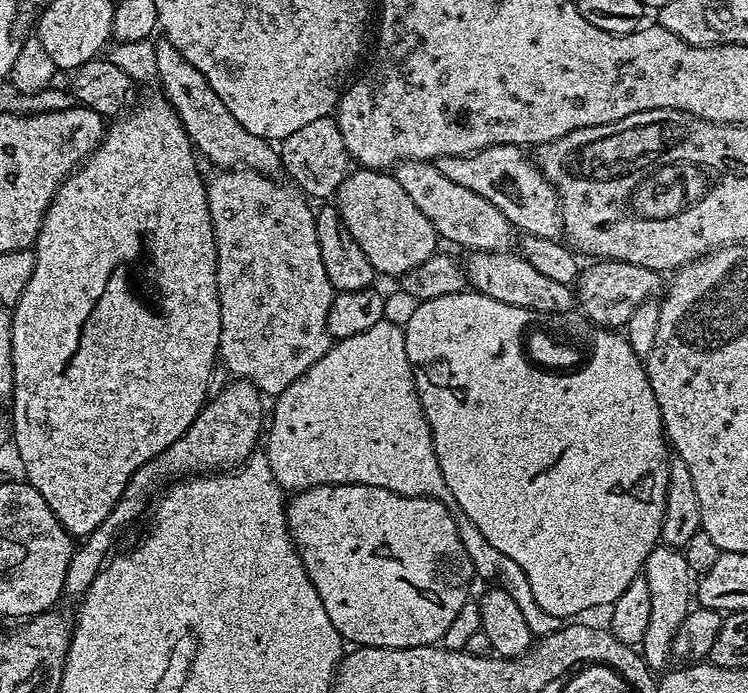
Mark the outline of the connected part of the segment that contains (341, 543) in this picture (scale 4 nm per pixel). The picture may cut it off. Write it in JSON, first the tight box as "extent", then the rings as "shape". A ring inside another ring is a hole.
{"extent":[287,484,474,648],"shape":[[[327,484],[297,491],[296,496],[287,501],[288,533],[296,543],[298,554],[306,566],[306,574],[310,574],[310,582],[314,582],[314,590],[318,590],[318,598],[322,598],[322,606],[326,606],[326,614],[330,614],[330,622],[334,622],[334,630],[349,645],[362,648],[417,648],[427,644],[436,646],[443,641],[450,622],[454,622],[458,610],[470,598],[468,583],[474,580],[470,554],[462,546],[462,538],[458,534],[458,526],[453,509],[440,500],[431,500],[425,496],[403,496],[394,494],[394,490],[382,490],[382,486],[362,486],[361,484]]]}

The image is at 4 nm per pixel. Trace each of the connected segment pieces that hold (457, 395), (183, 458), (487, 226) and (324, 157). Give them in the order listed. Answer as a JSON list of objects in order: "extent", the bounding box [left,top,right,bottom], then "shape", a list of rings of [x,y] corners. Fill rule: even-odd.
[{"extent":[402,290,670,618],"shape":[[[475,290],[442,294],[442,298],[421,300],[415,307],[416,309],[409,314],[408,321],[403,321],[402,324],[406,338],[406,358],[410,358],[418,398],[422,402],[422,410],[426,414],[430,434],[434,438],[434,454],[438,454],[438,466],[442,466],[442,478],[446,478],[446,486],[450,486],[450,494],[454,494],[455,507],[464,512],[466,518],[470,518],[470,522],[474,522],[474,526],[478,526],[478,530],[482,530],[482,534],[486,537],[486,542],[490,542],[490,546],[502,550],[502,554],[506,554],[506,558],[510,558],[512,561],[518,562],[518,566],[522,566],[522,571],[530,581],[530,591],[534,594],[534,602],[538,602],[538,606],[542,606],[542,610],[546,610],[546,614],[561,618],[580,618],[583,617],[580,616],[583,612],[588,612],[591,608],[607,609],[615,600],[622,598],[626,586],[630,586],[630,582],[634,582],[634,578],[643,573],[646,558],[660,544],[660,527],[666,506],[670,448],[666,443],[662,414],[658,410],[658,398],[654,398],[654,390],[648,381],[648,369],[645,361],[638,354],[634,354],[634,350],[630,350],[630,342],[619,331],[609,330],[604,335],[604,340],[600,340],[600,348],[596,348],[596,360],[592,360],[592,364],[588,364],[588,368],[584,368],[584,372],[580,372],[580,376],[568,376],[568,380],[552,380],[552,376],[540,376],[538,373],[532,372],[532,368],[528,368],[528,364],[523,364],[520,361],[518,338],[520,337],[520,324],[524,324],[524,308],[516,308],[514,305],[507,305],[506,302],[496,301],[494,298]]]},{"extent":[65,379,266,597],"shape":[[[233,379],[231,383],[226,385],[217,396],[215,393],[205,403],[198,418],[194,418],[194,422],[186,430],[186,434],[182,438],[178,438],[178,442],[171,444],[165,452],[158,454],[153,460],[146,462],[146,466],[142,466],[135,472],[122,494],[122,498],[106,518],[106,522],[102,522],[102,526],[98,526],[90,535],[83,537],[81,544],[84,545],[81,548],[79,545],[73,551],[70,566],[66,566],[65,597],[83,597],[109,559],[110,553],[113,551],[113,549],[111,550],[112,543],[115,542],[120,527],[142,515],[148,499],[150,499],[150,504],[161,486],[193,474],[216,474],[221,470],[235,469],[257,451],[256,439],[259,436],[261,439],[262,429],[266,424],[266,404],[264,408],[263,402],[265,403],[265,401],[262,399],[262,393],[245,380]]]},{"extent":[394,160,514,252],"shape":[[[404,160],[394,170],[396,181],[403,187],[414,204],[436,227],[436,235],[441,241],[449,240],[460,248],[473,252],[508,252],[512,248],[514,229],[511,222],[491,202],[486,202],[482,194],[458,186],[458,182],[446,178],[433,161]]]},{"extent":[278,116,350,200],"shape":[[[332,116],[318,118],[318,122],[310,122],[302,126],[302,130],[294,130],[294,134],[279,141],[278,155],[282,172],[285,172],[289,176],[287,179],[308,198],[317,196],[324,200],[327,196],[328,199],[335,197],[336,191],[340,189],[350,171],[346,142],[342,142],[342,130]]]}]

